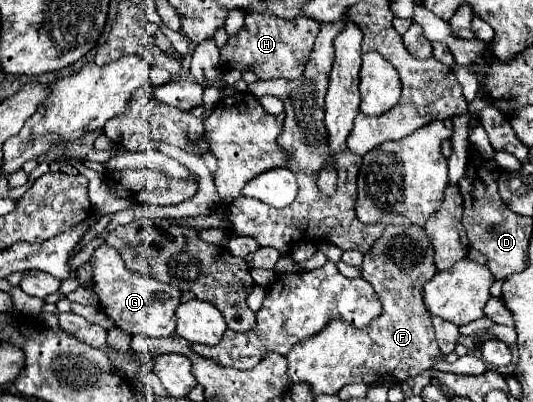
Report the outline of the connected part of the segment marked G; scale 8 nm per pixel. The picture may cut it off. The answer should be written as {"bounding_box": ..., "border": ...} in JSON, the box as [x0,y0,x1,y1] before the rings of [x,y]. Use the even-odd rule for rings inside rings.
{"bounding_box":[90,245,180,337],"border":[[[100,245],[92,257],[94,263],[94,273],[92,273],[92,285],[90,289],[98,295],[102,311],[114,321],[116,327],[122,331],[128,331],[130,335],[134,333],[144,333],[148,337],[170,337],[174,333],[174,313],[176,307],[180,305],[180,289],[174,289],[170,285],[164,285],[156,279],[150,279],[146,275],[136,275],[134,271],[126,269],[122,257],[118,257],[118,251],[108,245]],[[164,291],[170,299],[170,303],[156,303],[156,293]]]}

